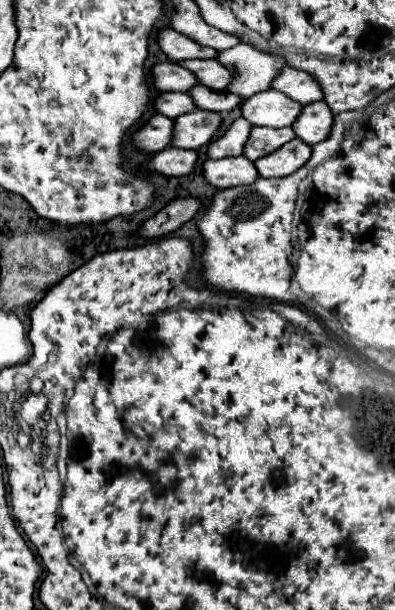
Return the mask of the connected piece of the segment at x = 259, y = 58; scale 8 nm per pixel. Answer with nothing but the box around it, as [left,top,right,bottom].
[218,43,286,99]

